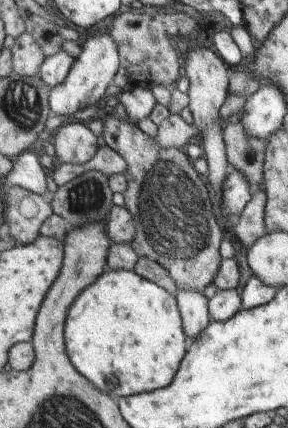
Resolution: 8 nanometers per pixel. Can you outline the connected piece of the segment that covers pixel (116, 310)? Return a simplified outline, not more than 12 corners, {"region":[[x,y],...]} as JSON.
{"region":[[107,270],[70,308],[78,372],[117,399],[170,386],[177,295]]}

